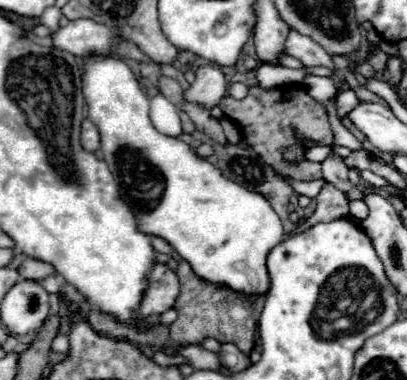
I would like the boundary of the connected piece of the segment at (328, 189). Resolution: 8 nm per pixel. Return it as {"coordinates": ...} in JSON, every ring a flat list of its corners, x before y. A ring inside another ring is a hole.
{"coordinates":[[329,182,321,188,316,201,317,208,313,216,309,220,305,220,301,226,297,226,297,230,293,234,297,234,299,230,305,230,305,228,311,228,313,224,331,222,331,220,337,220,337,218,345,218,349,214,349,210,347,210,347,202,349,202,347,196,341,194,341,191,331,186],[341,198,343,198,343,202,341,202]]}

